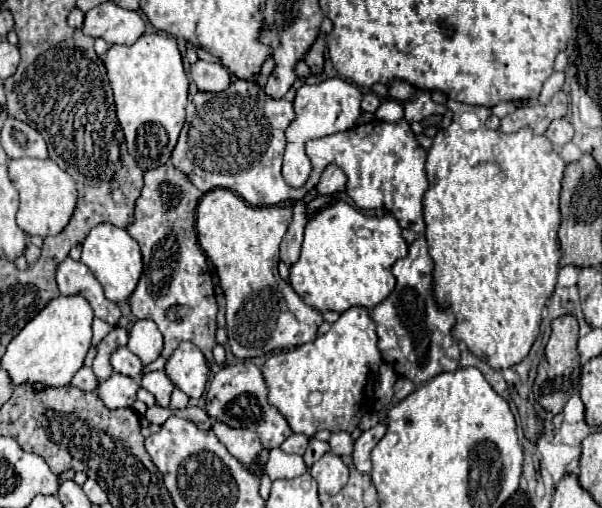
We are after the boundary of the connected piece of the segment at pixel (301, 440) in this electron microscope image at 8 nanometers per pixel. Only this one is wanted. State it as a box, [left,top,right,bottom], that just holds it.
[281,433,309,455]

